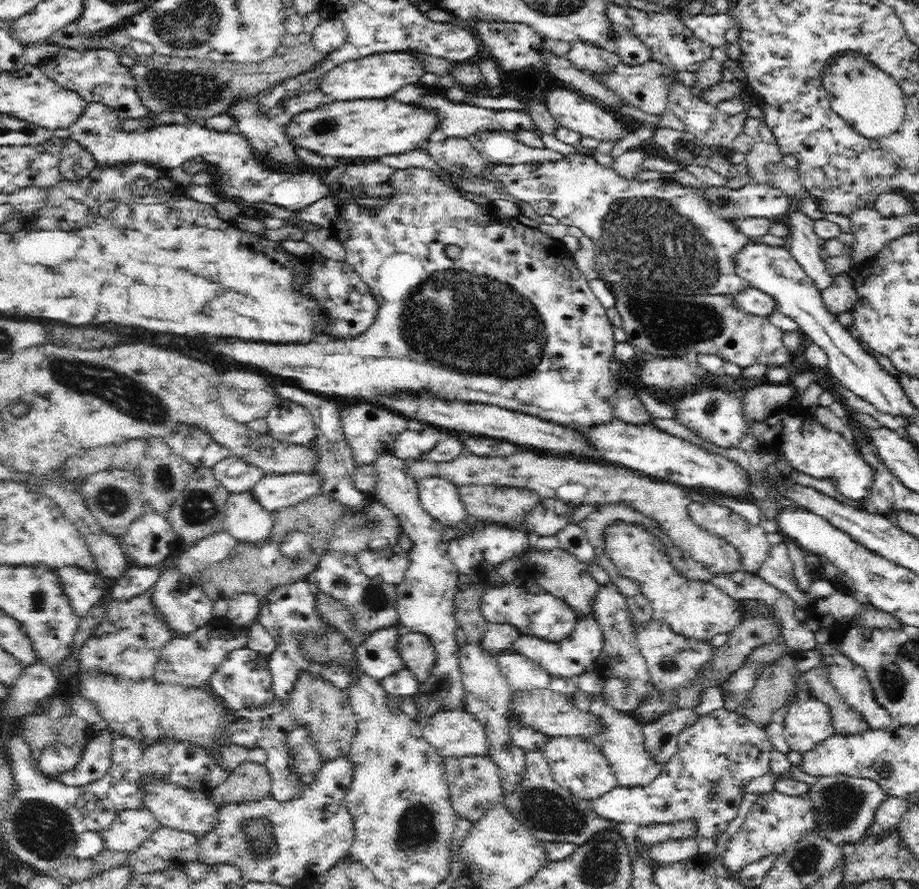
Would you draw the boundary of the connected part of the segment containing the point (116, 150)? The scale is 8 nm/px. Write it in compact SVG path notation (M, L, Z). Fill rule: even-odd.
M99 102L87 103L84 112L76 119L76 122L69 126L68 132L70 138L77 140L86 149L92 150L92 154L97 158L100 165L102 164L120 164L120 162L136 162L136 160L149 160L156 162L160 166L171 169L181 166L188 160L194 160L196 157L203 157L215 175L216 189L222 196L234 196L239 201L244 202L268 202L283 206L290 211L300 211L314 200L326 196L333 186L328 186L321 180L322 171L315 169L302 170L300 173L285 172L284 170L271 170L267 167L266 161L258 156L252 149L251 144L238 132L234 133L216 133L206 129L201 124L191 121L188 124L166 125L165 127L156 127L149 131L132 131L127 133L117 127L120 119L116 117L114 111L105 104Z

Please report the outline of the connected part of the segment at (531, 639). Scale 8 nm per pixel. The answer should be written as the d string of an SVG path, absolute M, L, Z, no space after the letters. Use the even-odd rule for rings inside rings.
M578 618L575 630L571 635L559 640L558 642L548 642L540 637L523 635L513 642L512 651L526 655L528 658L541 664L550 674L559 676L562 679L580 676L581 674L591 673L597 670L597 660L602 654L604 637L599 625L594 618Z

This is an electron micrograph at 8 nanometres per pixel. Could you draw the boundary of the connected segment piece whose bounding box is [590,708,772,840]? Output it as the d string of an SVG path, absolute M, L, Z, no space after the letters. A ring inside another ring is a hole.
M725 708L712 711L710 714L700 716L692 724L684 726L677 734L677 751L670 759L670 762L663 764L660 774L653 778L652 782L642 786L626 787L616 786L601 794L598 798L590 800L592 813L600 816L606 822L619 824L622 828L634 825L646 825L656 822L673 822L681 819L696 817L700 834L698 840L704 837L717 838L726 831L728 823L736 818L736 812L740 801L745 793L743 785L753 778L764 776L771 771L770 755L772 743L766 735L766 731L756 726L746 716L741 716L734 711L727 711ZM714 780L719 780L719 789L715 799L710 797L710 786Z

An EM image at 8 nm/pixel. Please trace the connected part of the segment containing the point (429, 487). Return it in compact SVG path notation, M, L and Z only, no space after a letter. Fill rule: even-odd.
M430 476L418 479L417 484L424 510L436 522L456 524L470 517L460 500L457 486L451 481Z

